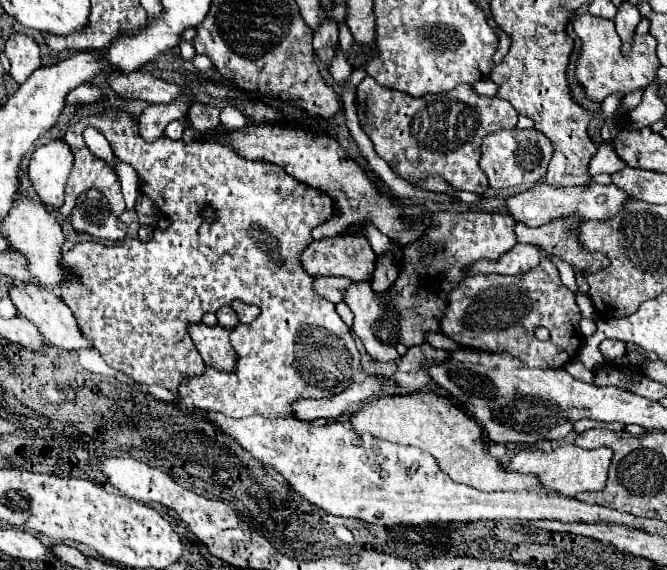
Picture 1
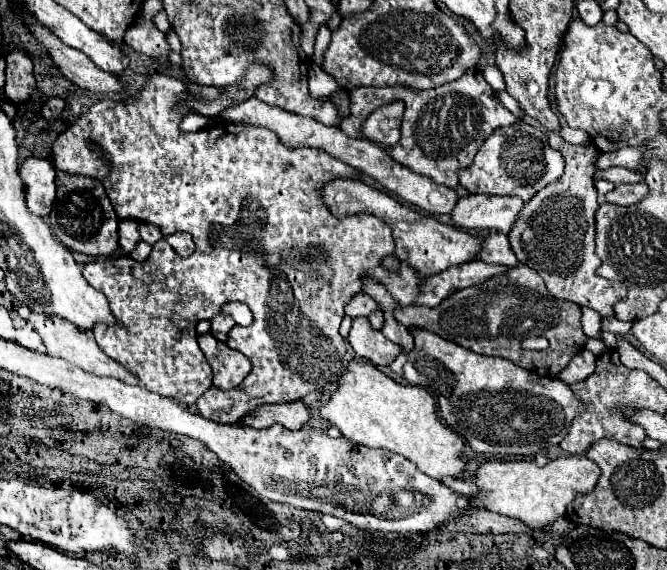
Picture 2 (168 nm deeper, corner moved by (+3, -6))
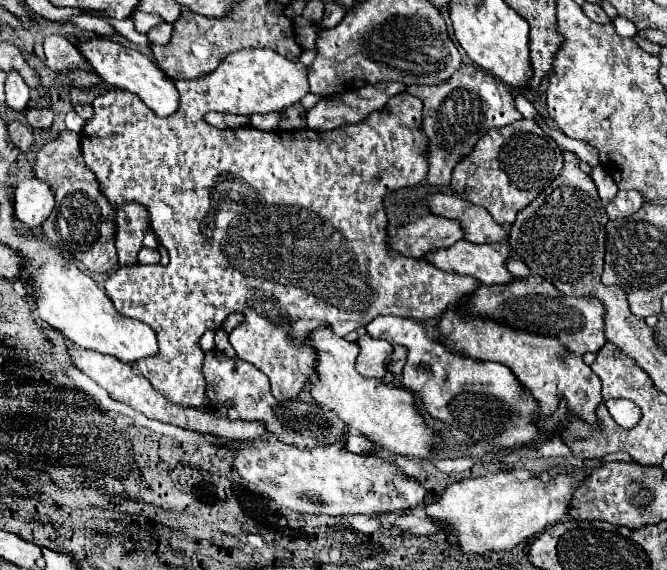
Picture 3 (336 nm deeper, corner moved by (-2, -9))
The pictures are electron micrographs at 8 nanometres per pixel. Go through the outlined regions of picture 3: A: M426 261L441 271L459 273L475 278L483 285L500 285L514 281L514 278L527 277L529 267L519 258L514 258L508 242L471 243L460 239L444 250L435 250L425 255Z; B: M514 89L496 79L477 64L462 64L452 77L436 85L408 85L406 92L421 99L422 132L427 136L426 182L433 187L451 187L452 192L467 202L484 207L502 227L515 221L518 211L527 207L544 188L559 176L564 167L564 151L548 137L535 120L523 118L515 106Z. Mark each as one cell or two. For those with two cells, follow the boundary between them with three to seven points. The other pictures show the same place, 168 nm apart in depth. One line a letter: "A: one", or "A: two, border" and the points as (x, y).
A: two, border (511, 254), (505, 260), (505, 268), (514, 277)
B: two, border (522, 118), (505, 126), (491, 128), (474, 145), (473, 149), (453, 167), (450, 185)

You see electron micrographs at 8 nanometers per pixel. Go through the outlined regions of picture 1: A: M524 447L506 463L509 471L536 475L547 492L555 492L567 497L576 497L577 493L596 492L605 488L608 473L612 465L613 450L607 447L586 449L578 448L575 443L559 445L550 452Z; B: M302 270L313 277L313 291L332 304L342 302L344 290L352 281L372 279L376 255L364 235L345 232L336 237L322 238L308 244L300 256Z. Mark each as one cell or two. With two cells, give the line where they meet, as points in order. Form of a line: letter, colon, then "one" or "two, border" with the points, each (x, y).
A: one
B: two, border (313, 277), (315, 275), (334, 275), (346, 276), (352, 280)

